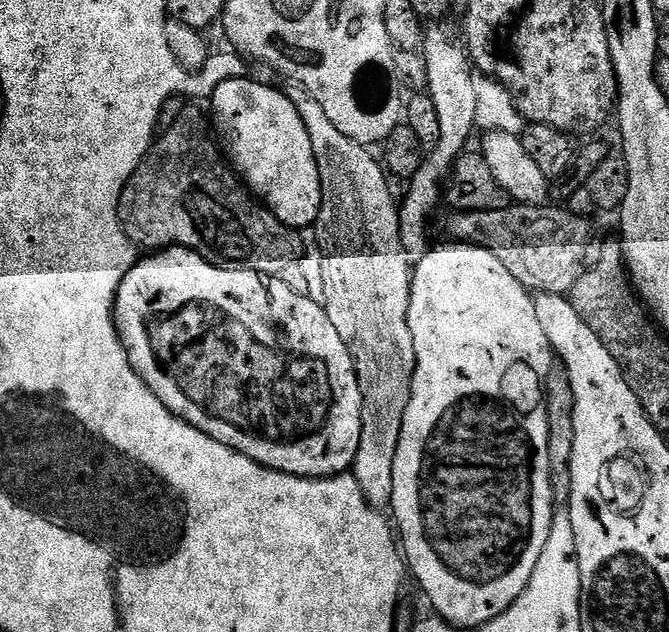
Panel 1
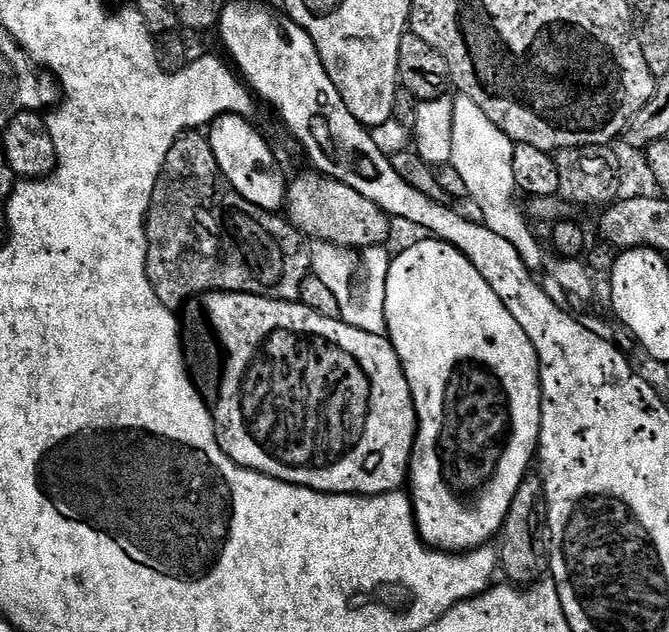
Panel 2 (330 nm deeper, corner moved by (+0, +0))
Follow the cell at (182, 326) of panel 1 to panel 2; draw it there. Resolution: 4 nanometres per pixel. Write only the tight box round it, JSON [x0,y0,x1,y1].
[182,292,416,496]

